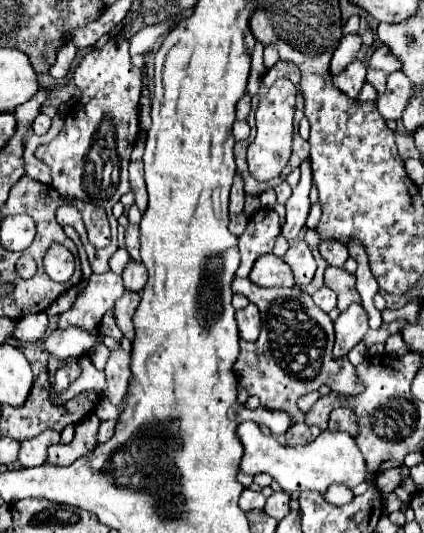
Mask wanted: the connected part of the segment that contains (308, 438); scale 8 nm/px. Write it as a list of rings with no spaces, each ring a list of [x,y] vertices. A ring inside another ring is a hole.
[[[292,424],[288,430],[286,430],[286,446],[304,446],[304,444],[308,444],[308,442],[312,442],[312,440],[316,440],[316,436],[320,434],[322,430],[318,428],[318,426],[308,426],[308,424]]]

